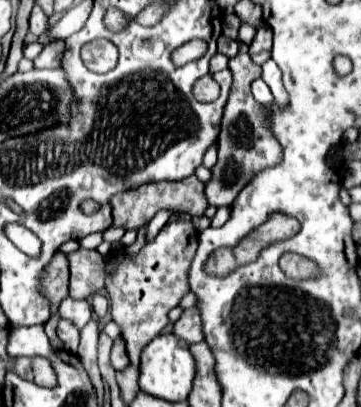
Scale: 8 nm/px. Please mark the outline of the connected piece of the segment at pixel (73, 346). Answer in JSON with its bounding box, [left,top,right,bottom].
[57,319,79,353]

